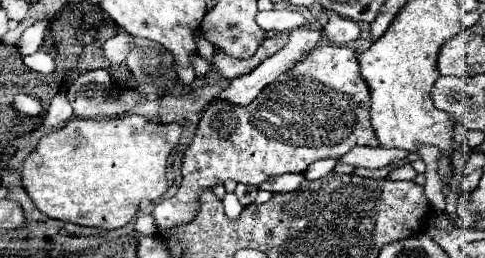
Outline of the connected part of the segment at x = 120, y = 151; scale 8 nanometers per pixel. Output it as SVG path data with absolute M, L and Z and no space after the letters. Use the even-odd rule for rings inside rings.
M129 114L111 120L69 120L61 130L45 134L21 164L21 186L35 206L49 218L115 230L129 224L141 200L159 200L167 192L167 156L181 136L179 124L155 124L143 116Z

